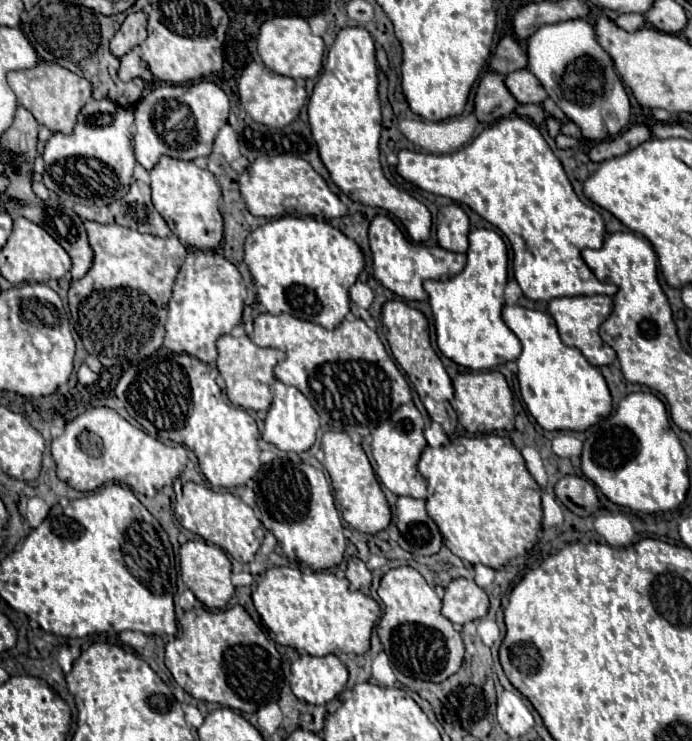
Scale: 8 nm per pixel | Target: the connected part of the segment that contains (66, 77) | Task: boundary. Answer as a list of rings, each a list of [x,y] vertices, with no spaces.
[[[39,62],[35,68],[9,72],[7,82],[17,96],[17,102],[27,108],[35,116],[35,120],[47,126],[51,132],[71,134],[77,114],[91,100],[91,84],[55,62]]]

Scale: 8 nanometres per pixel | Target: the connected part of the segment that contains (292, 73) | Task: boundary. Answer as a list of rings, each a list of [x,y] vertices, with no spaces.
[[[279,16],[279,18],[267,20],[261,26],[257,46],[259,46],[259,56],[267,68],[271,68],[277,74],[289,76],[293,80],[313,78],[323,68],[325,44],[319,36],[311,34],[307,20],[303,20],[299,16]]]

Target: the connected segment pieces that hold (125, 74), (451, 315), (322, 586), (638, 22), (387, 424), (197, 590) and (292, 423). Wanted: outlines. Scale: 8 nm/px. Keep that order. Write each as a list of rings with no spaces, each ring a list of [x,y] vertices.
[[[137,50],[125,54],[119,62],[121,62],[121,68],[119,68],[121,80],[131,80],[131,78],[137,78],[137,76],[143,76],[143,72],[147,70],[147,66],[143,66],[143,60],[141,60]]]
[[[487,228],[472,229],[468,241],[465,270],[445,282],[427,280],[423,286],[435,316],[441,354],[465,368],[489,370],[517,360],[521,354],[519,338],[501,318],[501,308],[505,304],[503,290],[507,284],[507,246],[495,230]]]
[[[271,568],[265,572],[253,592],[253,602],[263,624],[273,632],[273,640],[281,646],[305,650],[311,656],[325,654],[365,654],[371,646],[371,632],[381,616],[379,604],[359,590],[349,588],[349,580],[336,576],[331,570],[313,571],[310,568]]]
[[[625,14],[617,18],[617,26],[627,32],[635,32],[635,30],[645,28],[645,18],[641,14]]]
[[[411,402],[411,404],[399,406],[391,414],[391,418],[385,420],[381,426],[377,426],[377,430],[373,432],[371,450],[377,462],[377,476],[383,482],[383,486],[387,486],[395,496],[411,496],[411,498],[423,498],[423,500],[429,496],[427,482],[417,470],[419,456],[427,446],[423,428],[425,428],[425,420],[421,412],[415,408],[415,404]]]
[[[189,540],[189,542],[181,544],[179,556],[181,556],[181,562],[179,562],[181,578],[183,578],[185,586],[197,596],[197,600],[201,600],[211,610],[225,608],[227,602],[231,600],[231,596],[235,594],[235,588],[231,584],[231,562],[225,556],[225,552],[219,546],[207,544],[203,540]]]
[[[279,380],[273,382],[271,394],[273,394],[273,404],[267,410],[263,440],[275,444],[279,450],[285,450],[285,452],[299,454],[299,452],[309,450],[315,444],[315,434],[319,430],[319,416],[317,416],[315,408],[311,406],[311,402],[295,386],[287,386]]]

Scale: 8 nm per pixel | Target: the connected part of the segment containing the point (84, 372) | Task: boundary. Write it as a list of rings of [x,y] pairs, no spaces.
[[[81,364],[81,368],[77,370],[77,380],[79,380],[83,386],[89,386],[89,384],[93,384],[93,382],[97,380],[97,374],[91,372],[87,364]]]

